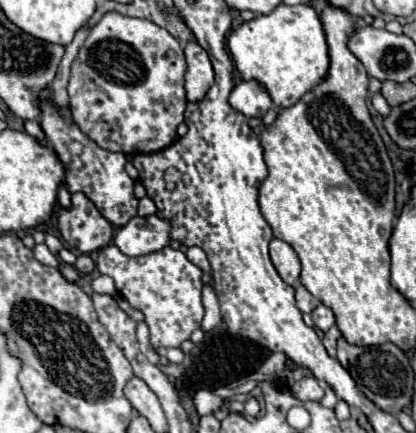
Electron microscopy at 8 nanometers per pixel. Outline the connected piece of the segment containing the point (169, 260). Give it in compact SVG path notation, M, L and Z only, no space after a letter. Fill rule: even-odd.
M107 246L97 256L97 270L113 278L117 292L137 310L145 314L145 322L151 330L151 344L155 348L179 348L193 330L201 326L205 308L201 302L201 270L191 264L183 250L165 246L163 250L145 256L125 256L117 246Z

